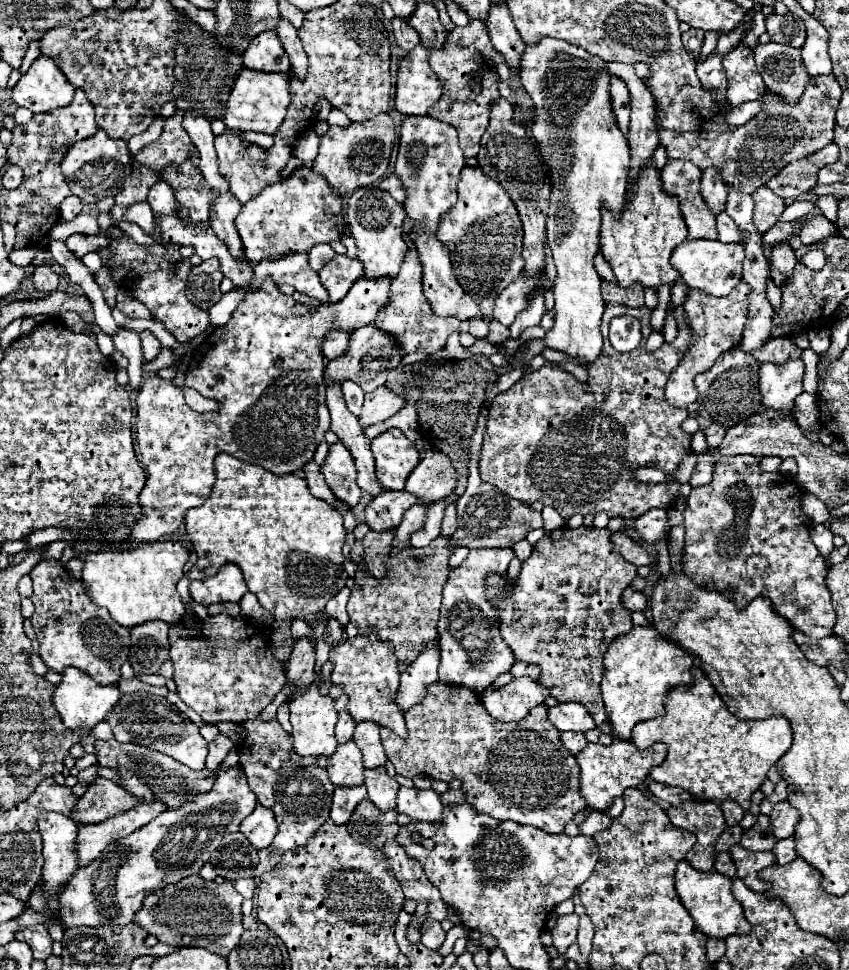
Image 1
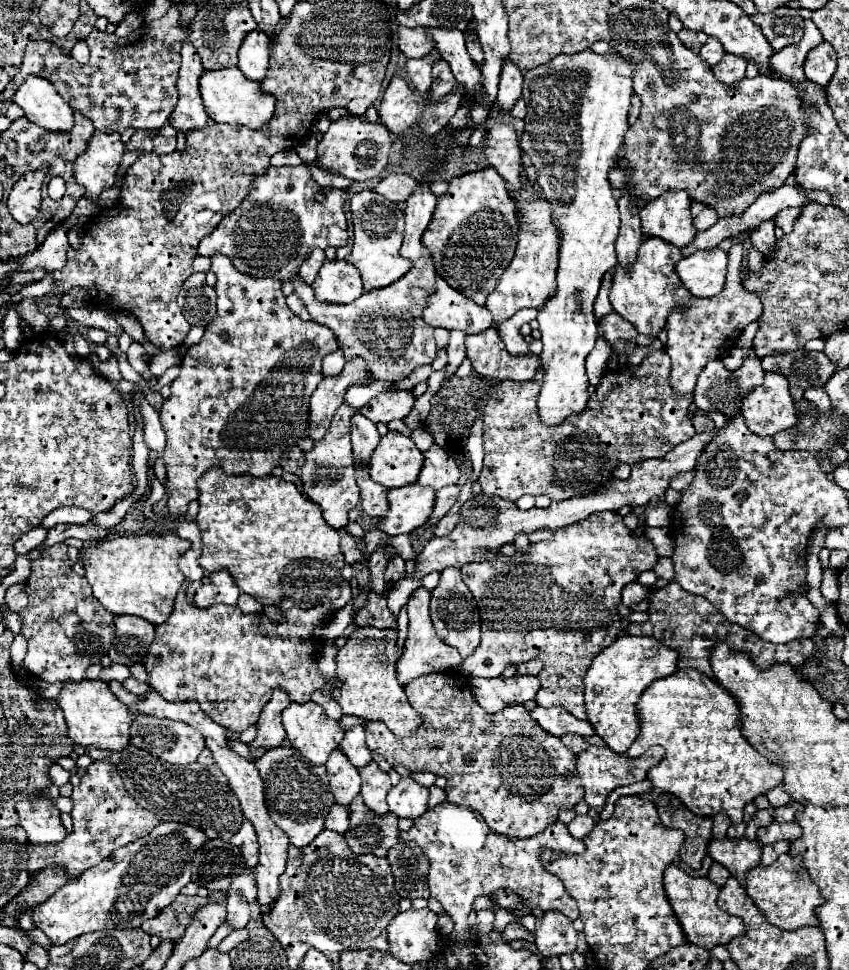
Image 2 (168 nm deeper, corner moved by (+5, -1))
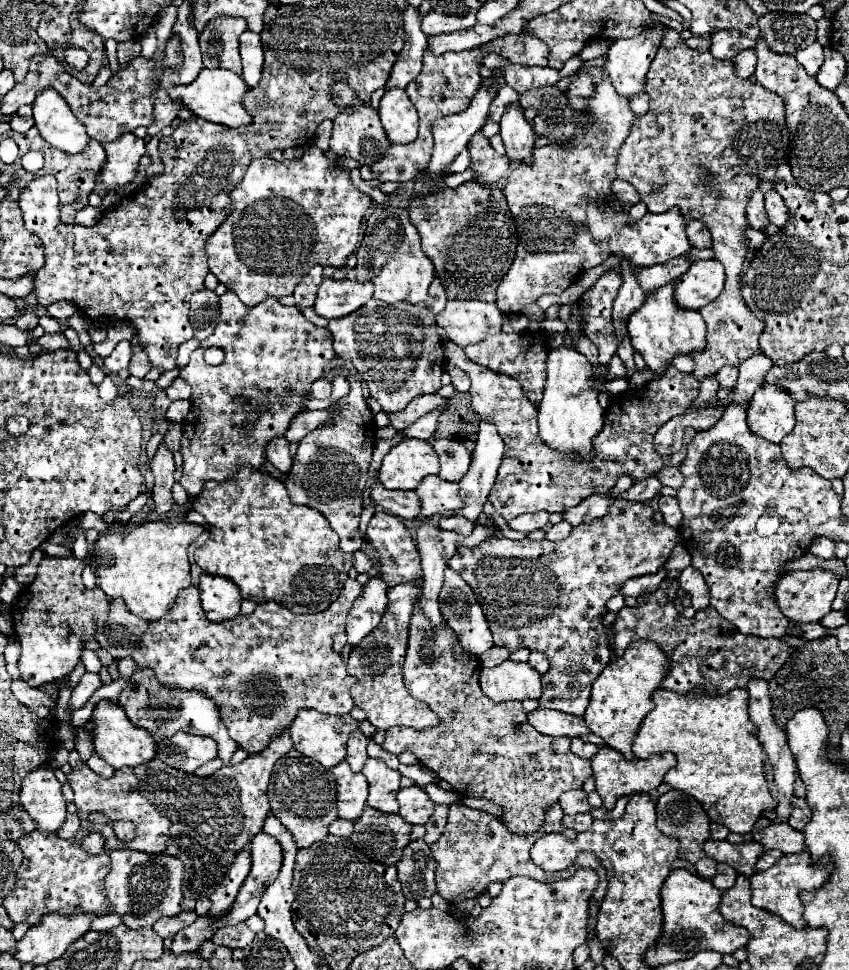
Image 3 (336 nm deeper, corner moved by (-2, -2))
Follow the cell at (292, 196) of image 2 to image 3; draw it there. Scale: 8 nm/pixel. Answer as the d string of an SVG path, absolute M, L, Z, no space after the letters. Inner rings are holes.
M310 144L298 160L284 158L276 162L268 156L252 160L244 180L230 192L230 198L230 216L206 238L208 266L218 282L234 292L248 308L268 296L282 298L292 294L298 280L312 266L342 268L360 242L360 224L370 210L370 198L352 184L350 170L326 158L316 144Z

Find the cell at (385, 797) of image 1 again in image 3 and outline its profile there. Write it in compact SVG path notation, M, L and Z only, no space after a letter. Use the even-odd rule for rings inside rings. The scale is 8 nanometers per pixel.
M368 758L362 774L366 776L370 784L370 794L368 794L368 806L392 814L398 812L398 800L396 794L400 790L400 772L388 768L382 760L378 758Z

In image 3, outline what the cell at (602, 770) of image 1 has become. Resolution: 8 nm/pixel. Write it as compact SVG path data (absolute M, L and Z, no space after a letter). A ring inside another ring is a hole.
M602 746L598 750L598 754L592 758L592 772L596 778L596 792L602 798L602 804L606 810L612 810L616 806L616 800L622 796L630 796L636 792L650 792L654 788L658 788L664 782L664 774L674 768L676 764L676 756L672 752L662 752L662 754L654 754L646 760L624 760L618 750Z

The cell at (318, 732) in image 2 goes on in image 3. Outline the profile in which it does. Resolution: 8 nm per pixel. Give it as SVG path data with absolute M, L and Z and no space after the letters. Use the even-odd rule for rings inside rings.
M302 710L302 712L298 712L296 720L290 726L290 738L298 752L318 760L324 768L332 768L344 760L346 740L350 736L350 732L354 732L356 728L358 728L358 722L350 714L330 716L330 714L322 714L318 710Z

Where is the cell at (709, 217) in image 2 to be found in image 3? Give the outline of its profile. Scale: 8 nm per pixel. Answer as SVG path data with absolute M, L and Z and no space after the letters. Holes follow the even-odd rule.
M688 220L686 222L686 236L692 248L712 248L710 232L706 232L706 226L698 220Z

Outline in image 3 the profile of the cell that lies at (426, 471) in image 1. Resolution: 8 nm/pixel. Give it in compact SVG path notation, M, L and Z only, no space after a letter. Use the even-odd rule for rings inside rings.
M442 438L434 442L434 450L442 464L438 476L448 482L460 482L470 466L470 452L466 450L466 446L462 442Z

